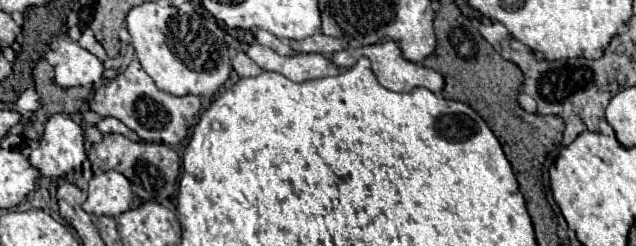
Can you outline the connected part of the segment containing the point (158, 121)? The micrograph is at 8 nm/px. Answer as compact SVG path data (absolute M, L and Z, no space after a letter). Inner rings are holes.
M133 59L123 73L119 73L113 81L105 83L95 91L93 99L89 101L89 109L99 113L101 117L115 117L123 121L143 141L179 145L187 137L189 127L195 123L195 115L201 109L201 99L197 95L175 97L175 95L163 93L145 73L139 61Z

